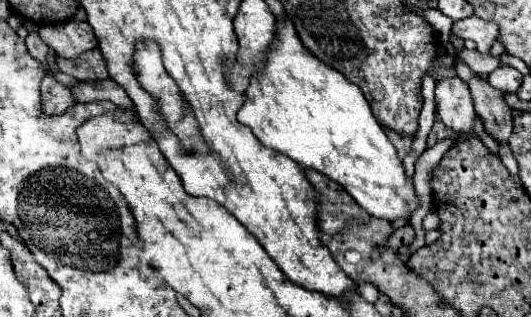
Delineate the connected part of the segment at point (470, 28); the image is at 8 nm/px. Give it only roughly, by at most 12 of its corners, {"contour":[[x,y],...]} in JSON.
{"contour":[[477,16],[455,22],[453,34],[489,54],[499,26]]}

